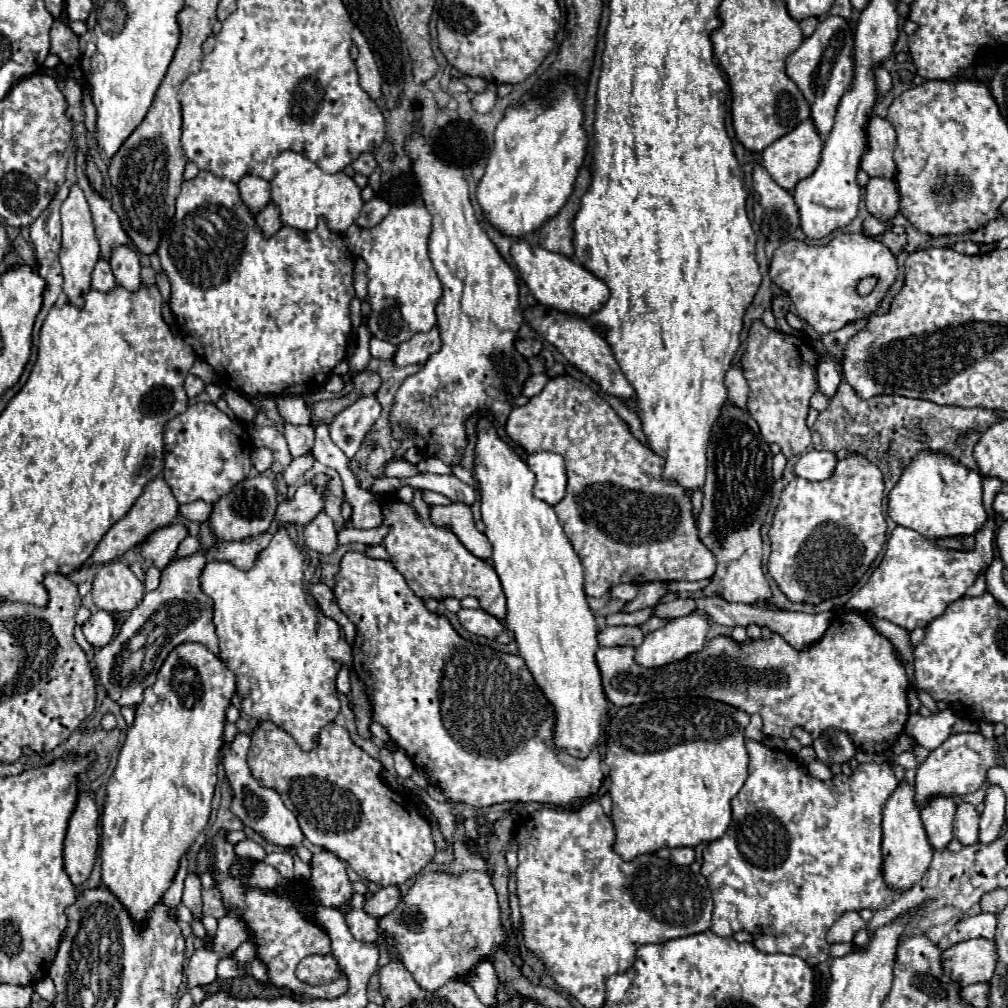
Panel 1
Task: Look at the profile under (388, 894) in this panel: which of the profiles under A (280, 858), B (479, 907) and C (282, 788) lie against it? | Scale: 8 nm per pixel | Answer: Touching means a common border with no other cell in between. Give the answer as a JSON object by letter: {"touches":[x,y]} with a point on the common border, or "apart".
{"A":"apart","B":{"touches":[394,909]},"C":{"touches":[389,885]}}

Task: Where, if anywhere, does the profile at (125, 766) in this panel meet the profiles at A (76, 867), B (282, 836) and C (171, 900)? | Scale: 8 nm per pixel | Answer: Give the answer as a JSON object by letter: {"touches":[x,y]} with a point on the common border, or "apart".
{"A":{"touches":[99,832]},"B":{"touches":[219,751]},"C":{"touches":[174,877]}}

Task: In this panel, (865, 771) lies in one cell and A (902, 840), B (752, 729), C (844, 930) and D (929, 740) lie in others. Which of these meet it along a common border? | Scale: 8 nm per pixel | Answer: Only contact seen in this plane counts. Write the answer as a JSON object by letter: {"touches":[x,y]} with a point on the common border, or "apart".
{"A":{"touches":[881,841]},"B":{"touches":[754,739]},"C":{"touches":[835,921]},"D":"apart"}

